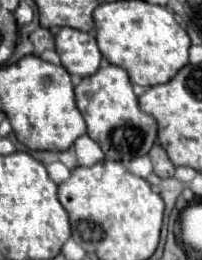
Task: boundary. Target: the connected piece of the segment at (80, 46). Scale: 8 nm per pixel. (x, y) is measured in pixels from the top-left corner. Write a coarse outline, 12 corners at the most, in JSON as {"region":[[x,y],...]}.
{"region":[[62,28],[56,52],[72,76],[90,76],[100,68],[96,38]]}

